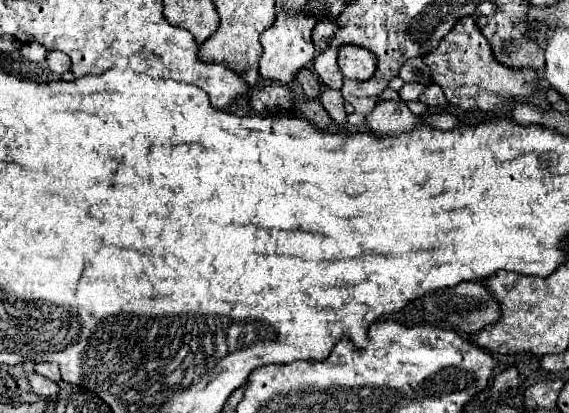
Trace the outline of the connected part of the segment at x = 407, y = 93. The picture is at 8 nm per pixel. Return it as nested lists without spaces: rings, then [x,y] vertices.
[[[407,82],[407,84],[399,90],[399,96],[401,96],[405,102],[417,100],[417,98],[425,92],[427,86],[429,86],[429,84],[413,84],[413,82]]]

